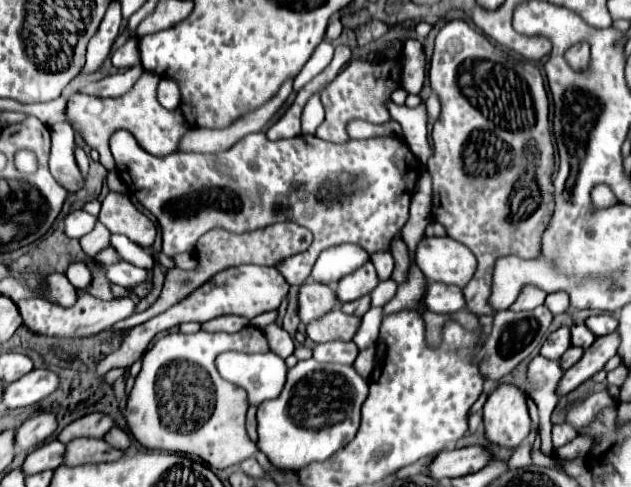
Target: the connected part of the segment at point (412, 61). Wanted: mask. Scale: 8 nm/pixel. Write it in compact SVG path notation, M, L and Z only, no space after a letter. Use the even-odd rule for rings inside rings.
M407 40L403 44L403 78L401 86L407 94L419 94L425 78L425 52L417 40Z

